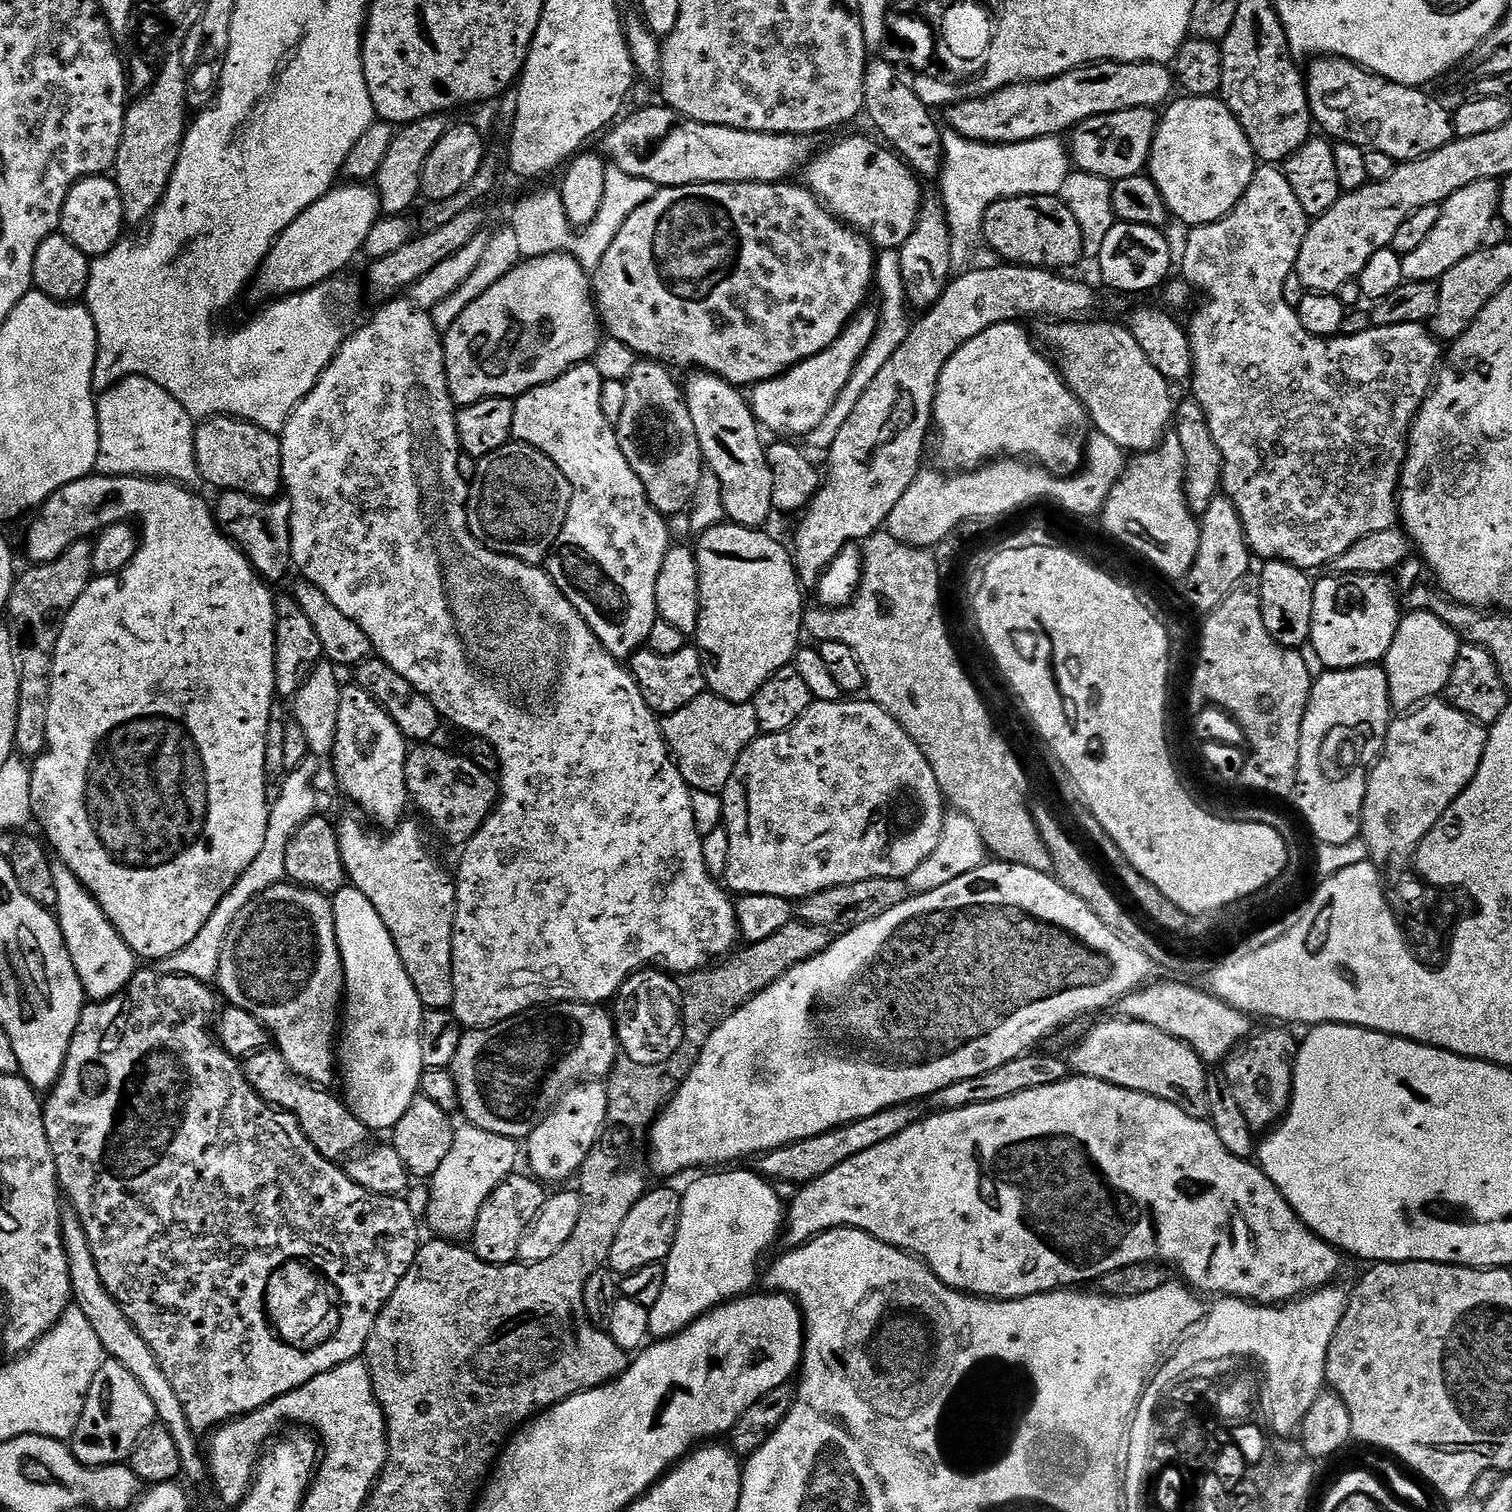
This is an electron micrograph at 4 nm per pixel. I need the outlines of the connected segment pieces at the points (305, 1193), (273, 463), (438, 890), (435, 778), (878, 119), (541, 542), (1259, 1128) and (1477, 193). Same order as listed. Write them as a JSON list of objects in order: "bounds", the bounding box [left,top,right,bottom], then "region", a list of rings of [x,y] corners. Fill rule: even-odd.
[{"bounds":[43,966,422,1434],"region":[[[144,966],[133,974],[131,982],[117,996],[112,996],[109,1000],[85,1003],[82,1014],[78,1018],[78,1026],[74,1030],[74,1038],[70,1042],[70,1050],[66,1054],[62,1074],[56,1079],[55,1086],[47,1093],[48,1100],[46,1096],[43,1101],[46,1138],[50,1138],[50,1150],[56,1159],[56,1176],[60,1179],[60,1187],[67,1203],[75,1209],[86,1230],[86,1238],[90,1242],[90,1250],[94,1250],[94,1262],[98,1266],[98,1278],[102,1278],[106,1290],[110,1290],[110,1294],[116,1299],[118,1306],[122,1306],[122,1314],[126,1314],[126,1318],[130,1318],[130,1322],[134,1322],[134,1330],[138,1330],[138,1334],[142,1334],[142,1338],[146,1338],[146,1346],[150,1346],[150,1350],[154,1350],[154,1358],[158,1358],[158,1366],[162,1366],[166,1379],[170,1381],[170,1386],[174,1386],[178,1399],[182,1401],[182,1410],[186,1410],[186,1418],[198,1434],[211,1433],[220,1425],[228,1423],[229,1420],[236,1420],[240,1416],[250,1414],[254,1410],[274,1402],[274,1398],[318,1378],[318,1374],[326,1374],[330,1370],[342,1366],[342,1362],[357,1359],[367,1349],[368,1339],[374,1330],[374,1322],[378,1318],[378,1314],[386,1306],[390,1294],[394,1294],[398,1282],[402,1282],[406,1270],[410,1270],[422,1243],[420,1228],[416,1225],[416,1216],[404,1198],[379,1196],[358,1186],[358,1182],[351,1180],[347,1171],[339,1163],[327,1160],[322,1154],[318,1154],[318,1150],[310,1142],[310,1138],[306,1138],[306,1134],[302,1130],[298,1118],[294,1118],[294,1114],[284,1112],[281,1108],[272,1107],[257,1094],[254,1086],[250,1086],[250,1082],[246,1082],[246,1074],[241,1061],[221,1046],[214,1031],[214,1021],[218,1016],[217,993],[215,991],[212,993],[208,988],[211,987],[203,980],[195,980],[189,976],[167,976],[155,967]]]},{"bounds":[196,416,285,501],"region":[[[214,416],[197,427],[196,465],[203,483],[213,484],[224,492],[241,492],[247,496],[255,496],[257,500],[271,501],[279,497],[285,487],[279,435],[262,430],[257,424],[249,424],[247,420],[238,420],[231,416]]]},{"bounds":[338,816,456,1009],"region":[[[348,816],[338,824],[347,879],[351,887],[362,890],[374,902],[374,910],[386,922],[386,930],[390,930],[394,946],[398,946],[402,966],[406,966],[406,974],[410,974],[410,982],[414,982],[414,990],[418,990],[425,1009],[451,1009],[454,1002],[452,927],[456,917],[453,873],[432,857],[431,850],[423,844],[424,836],[418,825],[402,822],[387,834],[381,834],[360,820]]]},{"bounds":[406,742,500,844],"region":[[[432,742],[413,747],[406,762],[406,786],[414,808],[417,808],[448,844],[469,844],[496,808],[500,786],[493,773],[474,766],[467,756],[435,748]]]},{"bounds":[863,59,944,177],"region":[[[869,59],[864,65],[864,111],[863,115],[868,116],[868,120],[874,127],[880,131],[879,139],[883,141],[887,147],[891,148],[917,177],[924,176],[939,177],[940,169],[944,166],[944,132],[942,128],[936,125],[933,109],[926,106],[926,102],[922,102],[922,98],[918,98],[914,94],[911,83],[896,73],[896,68],[888,60]]]},{"bounds":[468,442,572,566],"region":[[[510,442],[506,446],[502,446],[498,450],[494,450],[494,454],[484,456],[479,460],[477,466],[477,477],[474,478],[468,489],[468,525],[474,534],[474,538],[483,548],[488,548],[491,552],[497,552],[503,556],[510,557],[511,560],[521,560],[527,564],[537,566],[543,565],[548,557],[552,555],[552,549],[556,547],[556,539],[562,534],[562,526],[566,522],[566,514],[572,509],[572,487],[566,478],[566,474],[562,474],[562,470],[553,462],[549,456],[542,454],[542,450],[538,450],[529,444],[519,442]]]},{"bounds":[1222,1026,1298,1134],"region":[[[1268,1026],[1272,1028],[1264,1028],[1259,1032],[1259,1030],[1253,1031],[1251,1035],[1249,1035],[1248,1039],[1244,1041],[1240,1047],[1233,1050],[1232,1055],[1228,1057],[1226,1063],[1222,1068],[1222,1075],[1224,1075],[1228,1079],[1228,1085],[1234,1090],[1234,1098],[1238,1102],[1238,1106],[1242,1110],[1242,1114],[1246,1114],[1246,1122],[1250,1122],[1250,1126],[1252,1127],[1253,1133],[1256,1134],[1264,1134],[1269,1131],[1273,1126],[1280,1123],[1285,1112],[1288,1111],[1288,1107],[1290,1106],[1290,1102],[1292,1101],[1292,1070],[1294,1067],[1294,1061],[1296,1058],[1296,1054],[1298,1051],[1298,1040],[1295,1040],[1294,1037],[1291,1036],[1289,1029],[1284,1026]]]},{"bounds":[1402,180,1500,282],"region":[[[1494,180],[1470,182],[1458,194],[1450,194],[1450,198],[1440,205],[1440,217],[1434,230],[1426,237],[1426,242],[1418,246],[1418,250],[1410,250],[1402,262],[1402,274],[1405,281],[1418,282],[1439,281],[1441,276],[1450,270],[1462,258],[1474,254],[1482,247],[1482,233],[1486,226],[1500,211],[1500,185]]]}]

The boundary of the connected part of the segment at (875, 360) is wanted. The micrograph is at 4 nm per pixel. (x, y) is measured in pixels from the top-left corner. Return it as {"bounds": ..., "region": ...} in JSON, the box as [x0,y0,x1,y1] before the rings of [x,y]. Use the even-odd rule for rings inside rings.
{"bounds":[807,250,913,449],"region":[[[884,250],[877,255],[874,288],[877,293],[880,291],[880,304],[878,303],[880,324],[876,327],[874,338],[868,349],[862,354],[854,374],[850,374],[850,382],[846,382],[846,390],[842,390],[842,394],[838,394],[838,402],[834,402],[830,414],[826,414],[824,421],[813,432],[808,433],[807,443],[812,443],[816,448],[831,449],[842,422],[846,422],[846,418],[850,418],[854,406],[858,406],[858,398],[862,398],[862,394],[866,394],[866,386],[870,386],[870,382],[874,382],[878,370],[882,370],[882,366],[886,366],[886,362],[890,362],[890,354],[894,354],[894,350],[898,350],[898,346],[902,346],[902,342],[906,342],[906,334],[912,329],[913,321],[908,320],[910,305],[904,294],[899,251]]]}

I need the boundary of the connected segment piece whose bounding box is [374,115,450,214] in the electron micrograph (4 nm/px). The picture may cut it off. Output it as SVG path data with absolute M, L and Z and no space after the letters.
M443 115L427 116L412 124L403 125L397 131L394 142L390 144L390 151L386 154L386 158L382 158L382 166L374 177L374 187L380 195L380 206L385 213L407 213L409 211L407 208L416 199L421 199L420 183L427 159L430 158L434 146L438 146L438 142L442 142L442 138L450 127L449 121L444 120L447 119Z

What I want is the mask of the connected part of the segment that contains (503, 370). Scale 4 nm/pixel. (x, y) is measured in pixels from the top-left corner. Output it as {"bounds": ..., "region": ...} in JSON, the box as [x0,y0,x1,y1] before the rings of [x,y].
{"bounds":[443,253,602,406],"region":[[[554,253],[546,257],[534,257],[525,259],[510,270],[500,281],[495,282],[476,301],[468,305],[466,310],[458,316],[449,330],[443,333],[444,357],[446,358],[446,374],[448,375],[448,389],[452,395],[452,401],[458,406],[473,404],[479,400],[484,400],[488,396],[506,396],[515,398],[523,392],[529,392],[531,388],[537,388],[543,384],[554,382],[562,374],[566,374],[572,368],[577,368],[580,364],[589,363],[595,357],[596,351],[600,348],[602,339],[602,325],[600,314],[596,310],[596,297],[592,290],[592,282],[589,273],[573,256],[566,253]]]}

